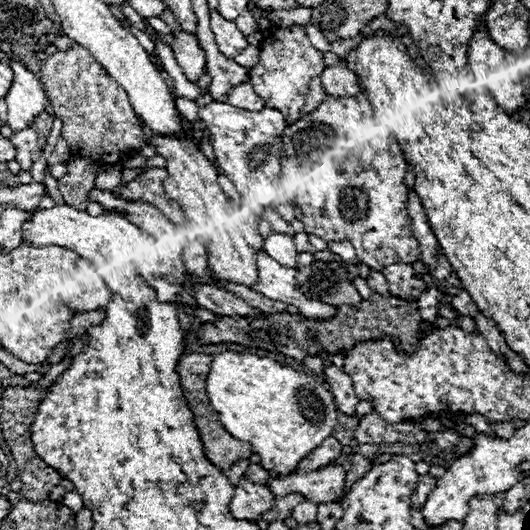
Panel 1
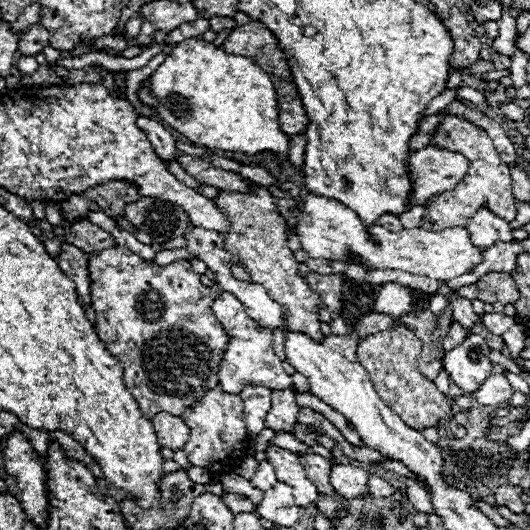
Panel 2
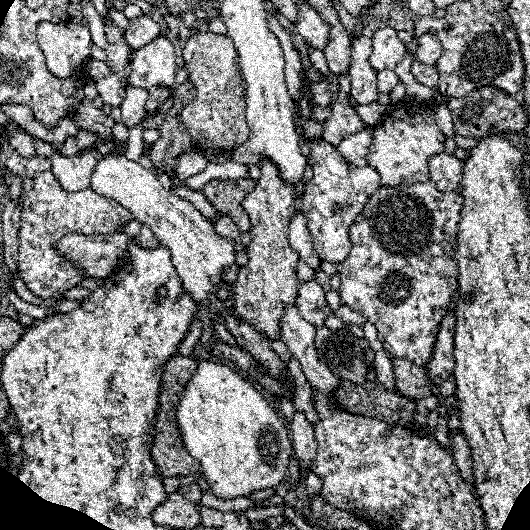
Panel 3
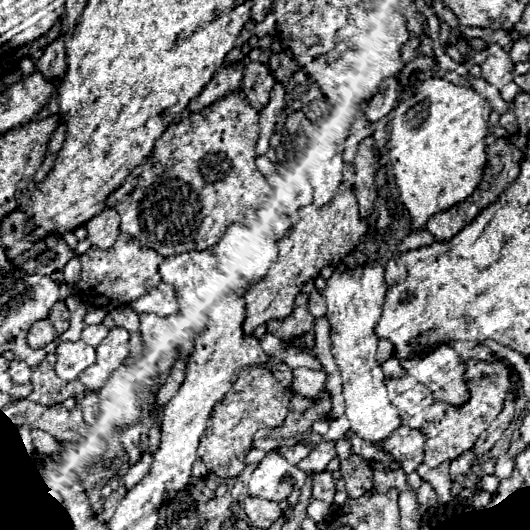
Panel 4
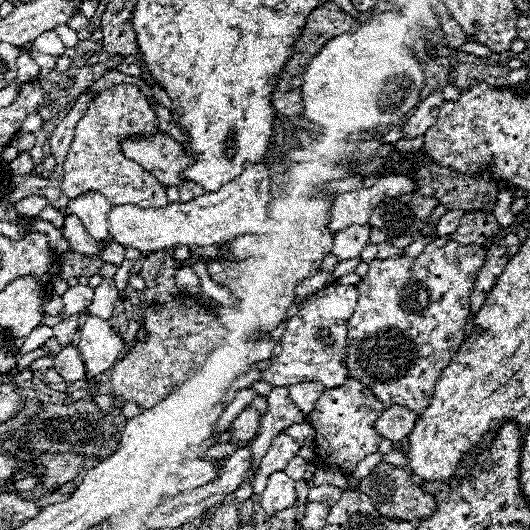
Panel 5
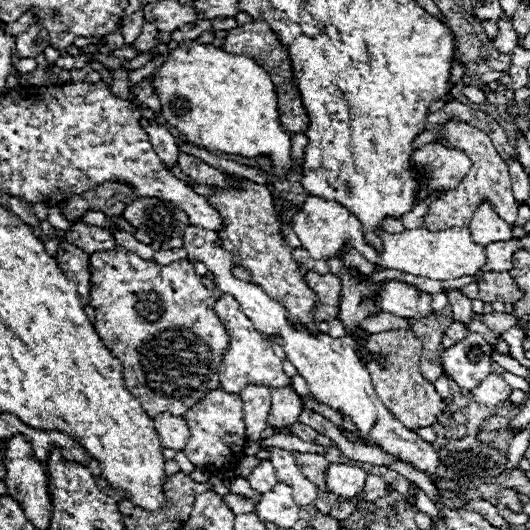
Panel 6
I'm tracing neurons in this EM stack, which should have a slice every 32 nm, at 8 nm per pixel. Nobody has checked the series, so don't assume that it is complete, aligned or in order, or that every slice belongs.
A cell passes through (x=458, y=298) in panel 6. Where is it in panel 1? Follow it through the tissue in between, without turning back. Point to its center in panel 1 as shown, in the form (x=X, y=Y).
(x=26, y=143)

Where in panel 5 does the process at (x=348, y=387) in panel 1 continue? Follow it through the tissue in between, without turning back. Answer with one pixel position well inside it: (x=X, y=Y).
(x=427, y=110)

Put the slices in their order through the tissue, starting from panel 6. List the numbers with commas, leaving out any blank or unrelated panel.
6, 2, 4, 3, 5, 1

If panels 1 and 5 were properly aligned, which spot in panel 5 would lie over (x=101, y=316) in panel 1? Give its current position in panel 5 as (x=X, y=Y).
(x=189, y=138)

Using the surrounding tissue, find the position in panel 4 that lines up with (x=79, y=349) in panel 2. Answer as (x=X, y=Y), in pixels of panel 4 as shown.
(x=148, y=116)

